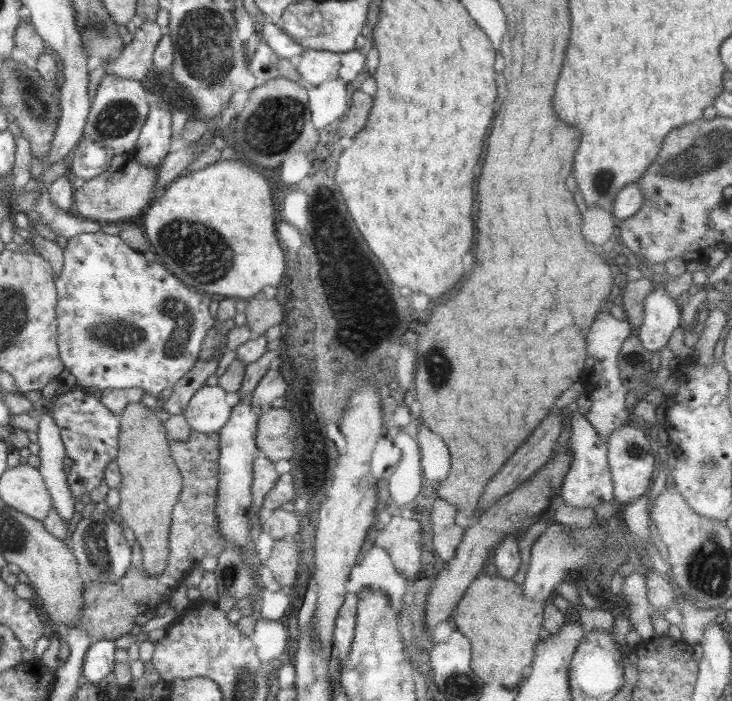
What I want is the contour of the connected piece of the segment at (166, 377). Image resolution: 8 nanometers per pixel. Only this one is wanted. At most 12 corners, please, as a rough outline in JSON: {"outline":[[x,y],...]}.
{"outline":[[118,235],[67,239],[57,347],[84,390],[160,398],[213,297]]}

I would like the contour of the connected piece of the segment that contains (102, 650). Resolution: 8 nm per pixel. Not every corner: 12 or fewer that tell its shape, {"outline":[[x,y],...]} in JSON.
{"outline":[[92,642],[83,678],[100,683],[113,672],[116,645]]}

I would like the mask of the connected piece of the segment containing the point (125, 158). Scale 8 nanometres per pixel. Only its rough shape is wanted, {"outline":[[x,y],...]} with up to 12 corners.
{"outline":[[134,150],[73,192],[73,213],[101,224],[142,214],[162,163]]}

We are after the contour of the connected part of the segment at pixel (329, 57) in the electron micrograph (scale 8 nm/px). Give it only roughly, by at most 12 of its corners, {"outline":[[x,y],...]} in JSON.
{"outline":[[305,49],[302,83],[340,80],[339,53]]}

